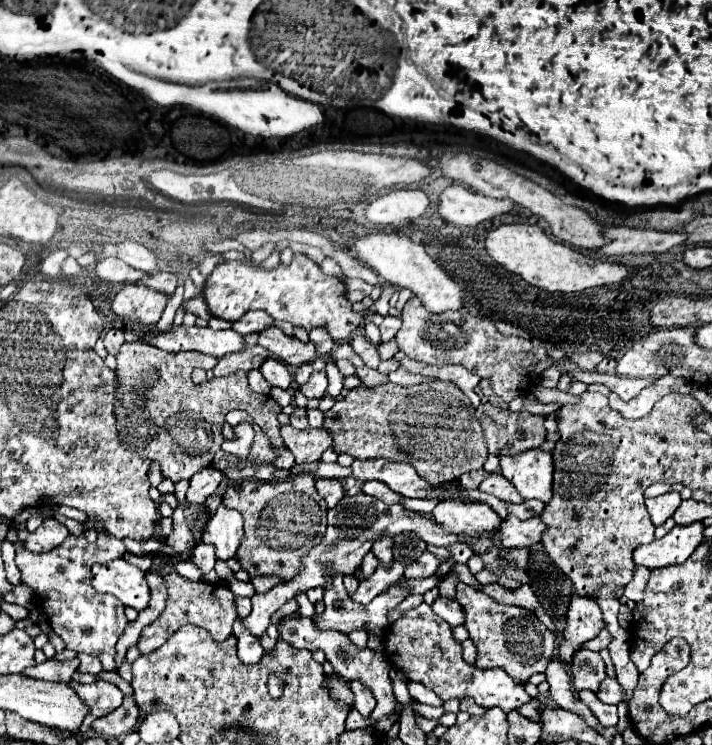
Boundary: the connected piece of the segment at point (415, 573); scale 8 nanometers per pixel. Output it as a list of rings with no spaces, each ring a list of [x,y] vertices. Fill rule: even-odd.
[[[425,550],[419,560],[411,562],[405,568],[405,578],[427,578],[427,576],[431,576],[431,574],[437,572],[439,564],[441,564],[439,558],[435,554],[431,554],[429,550]]]

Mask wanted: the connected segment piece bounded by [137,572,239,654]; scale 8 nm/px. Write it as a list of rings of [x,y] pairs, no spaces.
[[[169,572],[163,576],[163,582],[167,586],[167,606],[163,610],[163,614],[143,630],[137,648],[141,654],[151,654],[151,650],[157,650],[159,646],[163,646],[163,642],[167,642],[167,638],[171,634],[175,634],[175,630],[179,630],[183,624],[195,624],[201,628],[211,630],[213,640],[223,642],[225,638],[231,636],[231,628],[233,622],[239,618],[237,616],[237,608],[235,608],[235,594],[223,586],[223,584],[211,584],[205,580],[193,582],[193,580],[185,580],[181,578],[177,572]]]

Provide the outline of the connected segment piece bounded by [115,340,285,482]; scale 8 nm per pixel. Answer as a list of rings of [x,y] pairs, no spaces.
[[[143,340],[127,342],[117,354],[119,388],[117,388],[115,414],[117,414],[117,428],[121,434],[119,438],[123,444],[131,446],[131,450],[137,452],[141,458],[159,462],[163,476],[173,482],[189,480],[195,474],[195,470],[201,470],[203,466],[211,464],[215,452],[221,448],[221,442],[223,442],[221,426],[223,426],[225,414],[229,410],[245,410],[247,414],[251,414],[255,424],[259,424],[263,428],[263,432],[269,436],[271,444],[277,448],[285,448],[283,438],[279,436],[279,422],[277,422],[277,418],[273,418],[273,416],[277,416],[277,410],[281,412],[281,408],[277,408],[277,402],[271,396],[253,392],[247,384],[245,372],[235,372],[225,378],[213,378],[211,382],[203,382],[199,386],[191,382],[193,368],[211,370],[213,366],[215,366],[215,360],[205,354],[199,354],[199,352],[171,354],[171,352],[159,350]]]

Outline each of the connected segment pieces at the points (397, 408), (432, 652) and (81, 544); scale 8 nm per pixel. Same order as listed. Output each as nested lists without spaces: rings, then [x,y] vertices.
[[[391,382],[375,388],[357,386],[349,394],[335,402],[327,412],[323,426],[333,434],[333,448],[337,454],[345,452],[353,458],[385,458],[391,462],[409,462],[427,482],[451,482],[469,470],[483,466],[487,458],[487,446],[483,442],[483,428],[475,422],[475,408],[471,400],[451,382],[417,384],[401,388]]]
[[[419,604],[403,612],[399,620],[395,620],[383,640],[385,654],[393,662],[397,660],[397,668],[407,676],[411,682],[421,682],[429,690],[433,690],[443,700],[449,698],[473,698],[483,708],[499,706],[505,714],[523,706],[531,700],[525,692],[523,684],[513,682],[513,678],[499,668],[477,668],[475,664],[467,664],[461,656],[461,644],[453,638],[451,626],[439,618],[429,604]]]
[[[97,526],[97,530],[99,530],[99,538],[97,538],[95,544],[89,544],[85,540],[85,536],[79,536],[79,538],[69,536],[63,544],[59,544],[57,548],[53,548],[51,552],[45,552],[45,554],[33,554],[33,552],[17,548],[15,562],[17,562],[19,570],[21,570],[21,582],[33,588],[39,608],[45,612],[51,630],[65,642],[65,648],[75,650],[75,652],[91,654],[91,656],[99,658],[99,662],[103,664],[103,670],[115,670],[115,644],[117,644],[119,636],[123,634],[129,620],[127,620],[127,616],[123,612],[123,604],[115,596],[99,594],[99,592],[91,590],[89,574],[91,574],[91,566],[95,562],[111,562],[111,560],[123,556],[125,546],[123,546],[123,542],[119,538],[109,536],[101,526]]]

